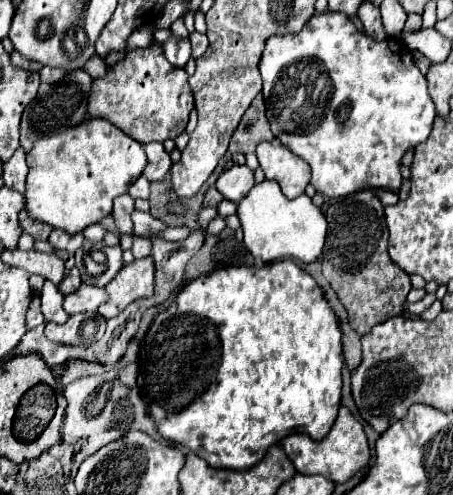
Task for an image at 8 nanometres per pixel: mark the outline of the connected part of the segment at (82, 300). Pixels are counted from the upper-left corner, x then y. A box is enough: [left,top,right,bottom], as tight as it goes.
[65,284,107,314]

